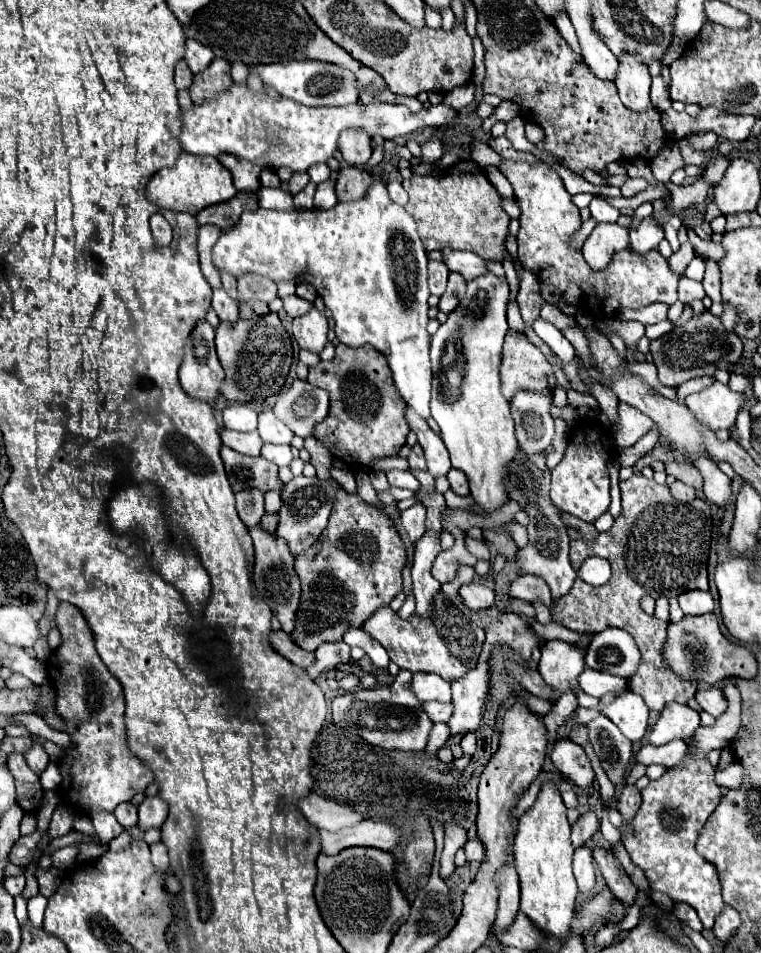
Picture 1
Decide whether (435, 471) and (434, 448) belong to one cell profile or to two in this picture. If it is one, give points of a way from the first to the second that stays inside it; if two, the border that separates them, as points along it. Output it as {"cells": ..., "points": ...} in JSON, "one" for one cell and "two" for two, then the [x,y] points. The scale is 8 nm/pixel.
{"cells":"one","points":[[439,460]]}

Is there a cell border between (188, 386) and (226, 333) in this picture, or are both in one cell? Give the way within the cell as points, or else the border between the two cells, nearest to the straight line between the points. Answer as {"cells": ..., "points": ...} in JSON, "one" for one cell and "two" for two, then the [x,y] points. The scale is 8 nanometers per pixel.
{"cells":"two","points":[[216,329],[214,341],[216,346],[216,353],[225,373],[225,379],[223,380],[223,383],[220,385],[220,394]]}

